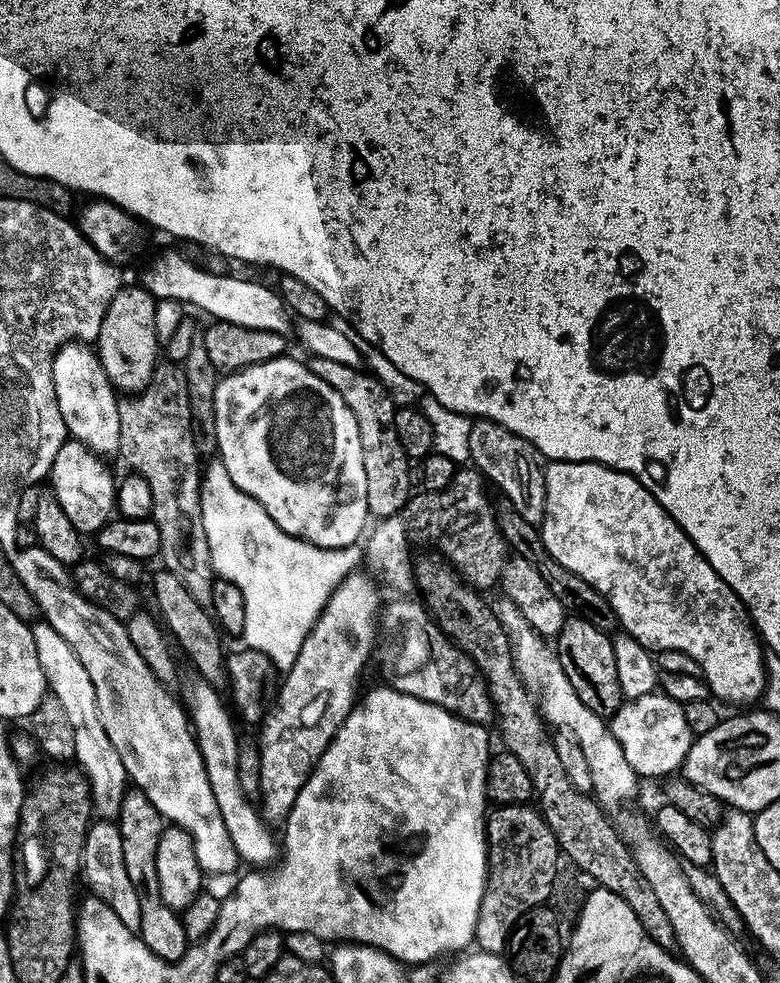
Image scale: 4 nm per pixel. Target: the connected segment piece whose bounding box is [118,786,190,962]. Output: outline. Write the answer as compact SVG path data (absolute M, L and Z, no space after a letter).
M135 786L129 787L122 798L120 815L118 817L120 833L122 834L122 858L126 862L126 874L130 874L130 883L140 895L142 920L138 933L141 942L147 946L158 958L169 962L179 962L186 954L190 941L184 921L177 913L162 902L158 894L158 842L162 838L166 821L160 811L146 798L142 789Z

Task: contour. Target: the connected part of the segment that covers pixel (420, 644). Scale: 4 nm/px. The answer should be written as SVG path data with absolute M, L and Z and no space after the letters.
M412 598L396 599L400 600L394 601L389 608L387 605L382 612L383 623L385 620L392 627L392 632L400 643L400 656L394 657L388 664L387 683L399 692L442 706L447 712L453 712L463 720L487 725L488 719L493 719L494 709L484 678L477 673L476 665L444 635L423 603L415 604L408 600Z

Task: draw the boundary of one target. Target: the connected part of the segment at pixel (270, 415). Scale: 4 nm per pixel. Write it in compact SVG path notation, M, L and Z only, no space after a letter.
M285 354L217 379L216 452L234 486L257 500L283 532L319 548L345 548L365 535L370 521L358 422L338 390L311 372L303 359L291 360L290 356Z

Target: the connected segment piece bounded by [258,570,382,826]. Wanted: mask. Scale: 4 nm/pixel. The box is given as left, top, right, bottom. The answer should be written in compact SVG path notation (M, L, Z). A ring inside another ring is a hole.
M354 570L349 574L330 594L310 634L306 634L306 642L302 642L302 650L298 650L294 666L287 668L279 681L276 699L258 728L261 756L261 792L258 808L269 825L283 825L302 786L308 781L316 763L320 761L320 756L328 749L328 743L354 707L354 701L357 699L356 679L359 678L360 671L372 652L372 642L376 638L376 620L378 624L378 613L382 608L379 591L381 592L381 589L377 581L373 580L367 571Z

